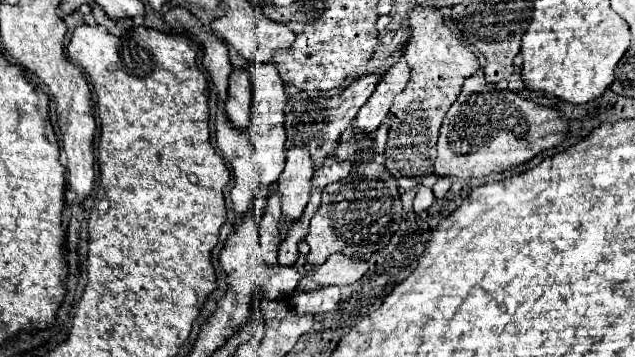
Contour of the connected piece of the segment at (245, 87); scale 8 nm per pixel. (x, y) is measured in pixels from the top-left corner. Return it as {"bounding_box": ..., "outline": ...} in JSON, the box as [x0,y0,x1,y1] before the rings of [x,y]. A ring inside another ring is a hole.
{"bounding_box":[225,67,251,131],"outline":[[[245,67],[233,69],[229,77],[229,95],[225,103],[225,113],[233,127],[247,131],[249,129],[249,111],[251,111],[251,77]]]}

